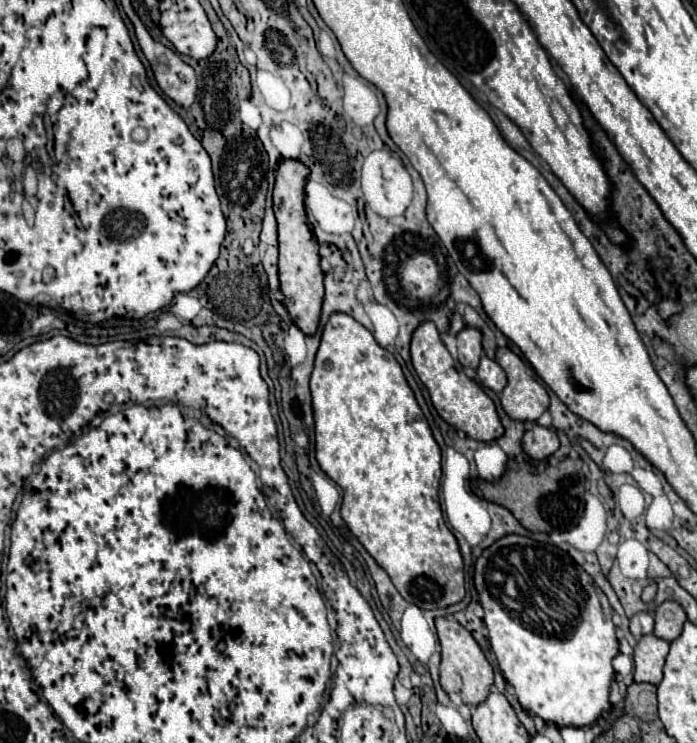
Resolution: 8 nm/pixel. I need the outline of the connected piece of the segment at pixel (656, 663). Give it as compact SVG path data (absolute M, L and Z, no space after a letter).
M643 635L637 641L633 659L635 659L635 683L653 683L659 685L663 679L663 665L669 653L669 643L655 635Z

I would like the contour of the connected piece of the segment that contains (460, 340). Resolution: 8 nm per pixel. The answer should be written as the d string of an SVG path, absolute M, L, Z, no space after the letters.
M465 327L457 335L457 351L459 351L459 363L467 371L475 371L479 365L479 359L483 355L481 347L481 333L473 327Z

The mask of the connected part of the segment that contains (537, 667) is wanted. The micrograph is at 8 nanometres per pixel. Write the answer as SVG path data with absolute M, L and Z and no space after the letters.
M505 535L501 537L499 541L495 541L491 547L487 547L481 557L477 559L475 563L475 587L477 587L477 593L479 593L479 601L485 609L485 625L487 625L487 637L491 641L491 647L493 647L493 653L497 657L497 663L499 663L499 669L503 671L505 679L513 685L515 693L517 693L517 699L521 703L521 707L531 713L531 715L539 715L541 719L545 719L547 723L553 723L557 727L589 727L593 725L601 713L609 711L611 709L611 703L609 703L609 689L611 689L611 683L615 679L615 669L611 665L613 657L619 653L619 641L617 641L617 635L615 635L615 625L613 625L613 609L605 597L605 593L595 585L593 585L593 579L591 575L581 567L577 565L569 553L561 551L559 547L555 545L549 545L549 543L539 543L539 541L533 541L529 537L521 537L521 535Z

